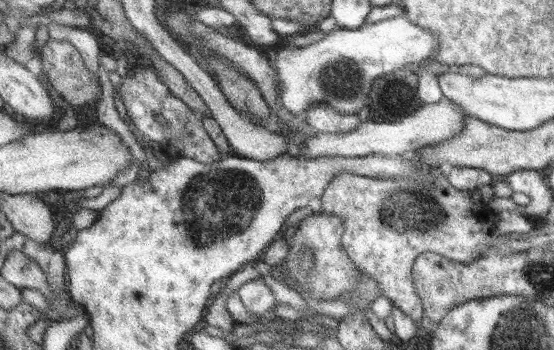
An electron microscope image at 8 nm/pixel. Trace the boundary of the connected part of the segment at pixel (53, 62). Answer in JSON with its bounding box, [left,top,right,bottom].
[39,38,101,106]

